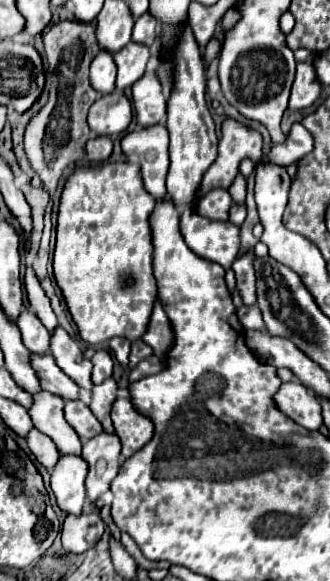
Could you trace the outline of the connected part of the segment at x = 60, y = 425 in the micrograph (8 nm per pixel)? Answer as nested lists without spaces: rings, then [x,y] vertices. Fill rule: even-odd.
[[[51,392],[33,394],[33,404],[29,408],[29,416],[37,430],[47,434],[61,454],[81,454],[81,440],[77,432],[63,416],[65,400]]]

